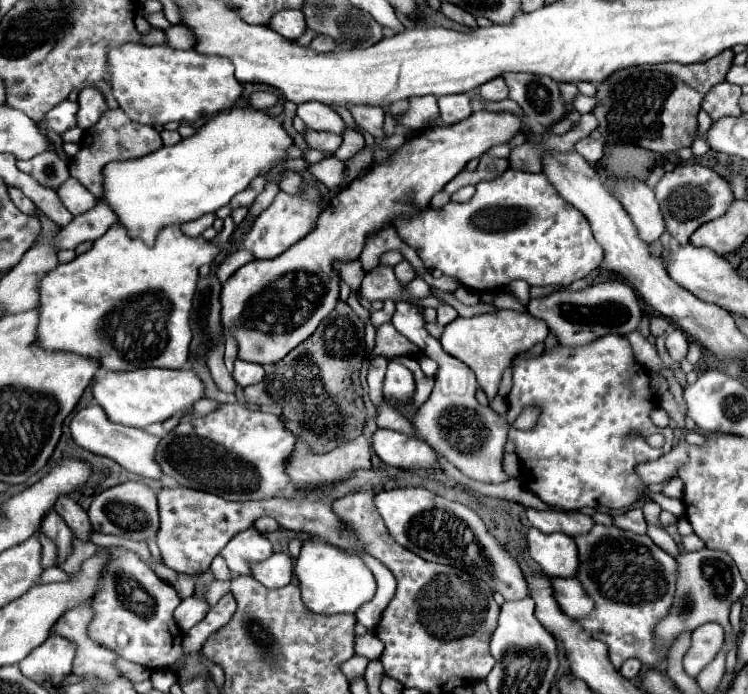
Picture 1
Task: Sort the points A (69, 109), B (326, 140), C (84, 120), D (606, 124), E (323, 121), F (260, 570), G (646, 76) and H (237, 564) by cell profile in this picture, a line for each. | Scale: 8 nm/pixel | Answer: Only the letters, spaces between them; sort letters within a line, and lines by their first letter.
A
B
C
D G
E
F
H

